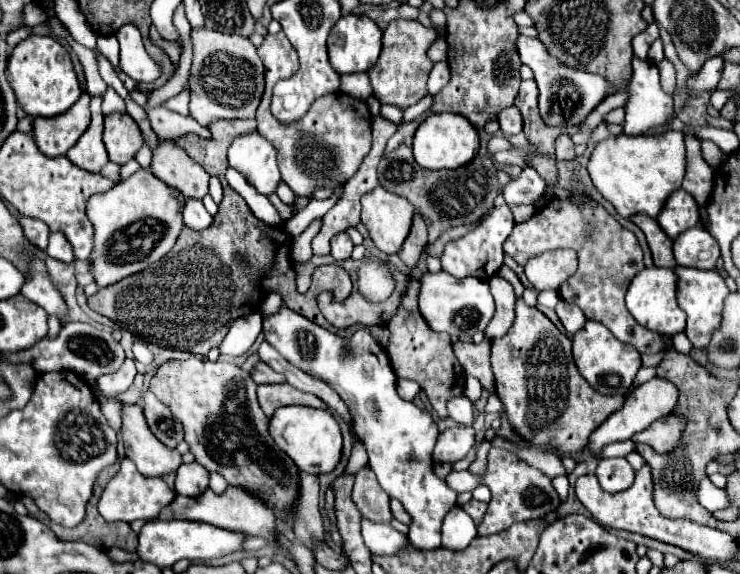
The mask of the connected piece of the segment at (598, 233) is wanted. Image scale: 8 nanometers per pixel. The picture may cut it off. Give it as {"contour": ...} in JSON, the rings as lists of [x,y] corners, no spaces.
{"contour":[[[576,183],[570,193],[584,201],[582,207],[570,199],[554,197],[542,209],[538,209],[528,221],[516,223],[510,237],[504,243],[504,253],[514,257],[520,265],[526,265],[526,259],[536,257],[552,249],[574,249],[578,253],[578,271],[562,283],[558,289],[560,297],[566,303],[578,305],[586,319],[604,323],[620,341],[636,347],[640,353],[658,353],[666,349],[662,335],[640,327],[640,323],[630,315],[624,305],[626,289],[632,277],[644,269],[642,249],[636,235],[624,229],[600,203],[592,201],[582,183]]]}

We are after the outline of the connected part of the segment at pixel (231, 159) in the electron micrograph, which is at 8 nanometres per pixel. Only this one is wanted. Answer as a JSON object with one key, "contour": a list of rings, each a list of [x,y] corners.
{"contour":[[[256,131],[244,133],[232,141],[228,149],[228,163],[264,195],[274,193],[280,183],[276,149]]]}

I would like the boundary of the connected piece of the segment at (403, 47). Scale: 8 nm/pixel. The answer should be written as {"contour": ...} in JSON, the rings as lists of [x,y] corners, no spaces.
{"contour":[[[396,19],[388,25],[382,39],[382,53],[378,63],[368,71],[374,97],[382,105],[396,105],[400,109],[406,109],[410,105],[416,105],[426,95],[426,81],[432,67],[432,61],[428,59],[426,51],[428,47],[438,39],[436,29],[424,27],[418,21],[406,21]]]}

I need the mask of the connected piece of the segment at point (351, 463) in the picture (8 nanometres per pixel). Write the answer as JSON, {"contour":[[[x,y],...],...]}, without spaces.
{"contour":[[[358,439],[358,443],[354,443],[354,447],[352,447],[352,455],[350,455],[350,459],[348,459],[348,465],[346,465],[346,473],[358,473],[362,467],[364,467],[364,463],[368,463],[368,455],[366,455],[366,447],[364,447],[364,443]]]}

